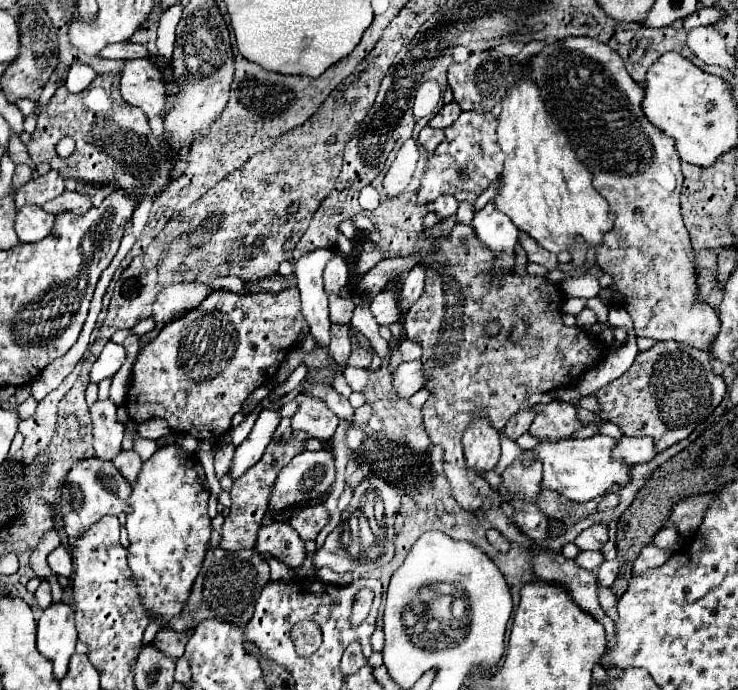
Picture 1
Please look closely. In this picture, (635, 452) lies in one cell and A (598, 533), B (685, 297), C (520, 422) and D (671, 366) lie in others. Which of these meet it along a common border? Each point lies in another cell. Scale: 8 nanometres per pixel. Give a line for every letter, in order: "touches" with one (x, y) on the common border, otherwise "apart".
A: apart
B: apart
C: apart
D: touches (644, 436)

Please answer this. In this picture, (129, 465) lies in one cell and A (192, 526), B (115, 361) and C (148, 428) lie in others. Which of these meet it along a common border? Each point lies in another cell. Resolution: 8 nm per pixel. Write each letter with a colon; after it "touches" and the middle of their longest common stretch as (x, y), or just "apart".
A: touches (138, 472)
B: apart
C: apart

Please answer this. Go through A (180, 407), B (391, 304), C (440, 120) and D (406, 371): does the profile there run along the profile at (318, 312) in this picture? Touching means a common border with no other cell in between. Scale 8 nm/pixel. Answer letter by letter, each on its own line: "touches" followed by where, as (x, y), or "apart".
A: touches (301, 310)
B: apart
C: apart
D: apart

